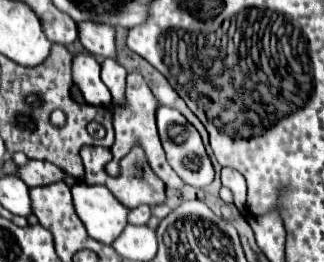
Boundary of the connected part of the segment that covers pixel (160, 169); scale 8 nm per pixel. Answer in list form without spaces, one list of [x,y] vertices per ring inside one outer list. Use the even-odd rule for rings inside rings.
[[[130,73],[128,79],[126,79],[126,107],[114,107],[114,131],[116,131],[116,141],[112,145],[113,159],[106,165],[106,171],[111,176],[117,176],[120,172],[119,161],[129,153],[132,149],[132,145],[136,141],[142,143],[144,151],[146,151],[146,157],[148,157],[148,163],[150,167],[154,169],[154,173],[166,183],[168,189],[180,189],[184,183],[182,179],[174,173],[174,169],[166,163],[166,157],[164,157],[164,149],[162,149],[162,143],[158,139],[158,131],[156,131],[156,107],[158,107],[158,101],[156,97],[152,95],[150,87],[146,85],[144,77],[140,73]]]

